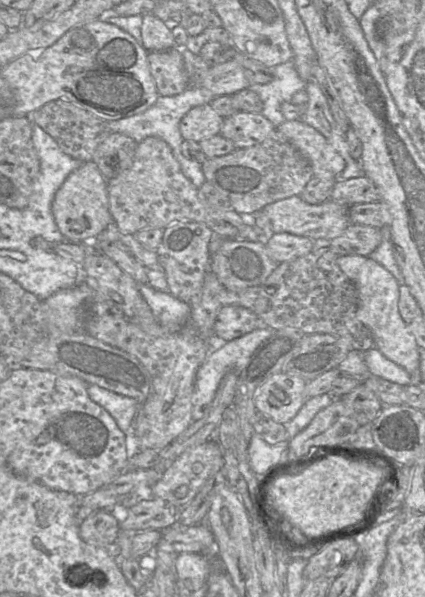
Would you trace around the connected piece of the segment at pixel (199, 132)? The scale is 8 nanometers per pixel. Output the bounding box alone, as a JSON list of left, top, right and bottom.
[180,104,224,142]

